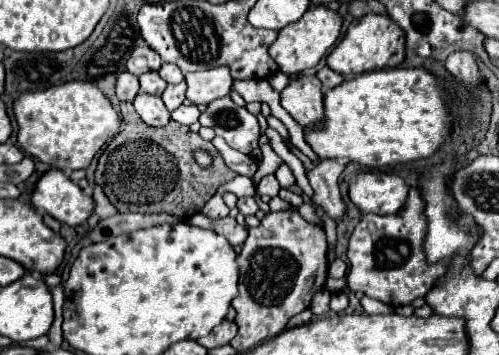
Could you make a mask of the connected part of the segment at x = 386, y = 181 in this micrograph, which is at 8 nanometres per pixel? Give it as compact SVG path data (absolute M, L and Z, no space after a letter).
M359 172L349 186L349 198L361 212L393 214L407 200L409 186L403 178L385 172Z

